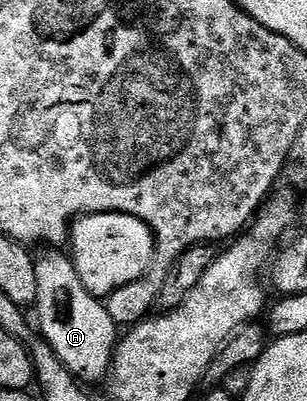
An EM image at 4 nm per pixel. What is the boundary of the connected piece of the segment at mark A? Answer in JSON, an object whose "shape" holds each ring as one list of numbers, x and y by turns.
{"shape":[[46,252,43,258,39,257,36,261,36,292,38,293,36,311,38,310,38,326,42,329,41,337,52,348,52,352,56,352,56,356,62,361,62,367,74,375,79,383,98,382,101,378,103,381,112,369,112,359,120,341,118,326,114,323,113,316,106,311,107,303,103,299,92,296,92,292,84,288,84,283,80,281,80,276,74,267,73,257,63,254]]}

